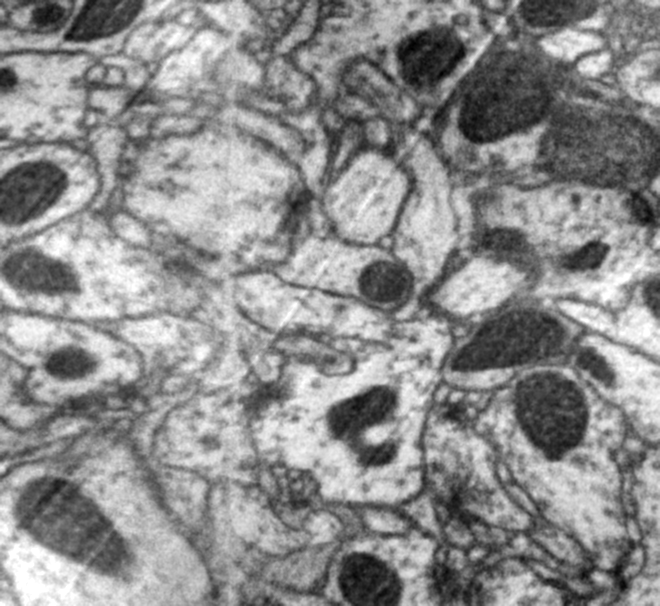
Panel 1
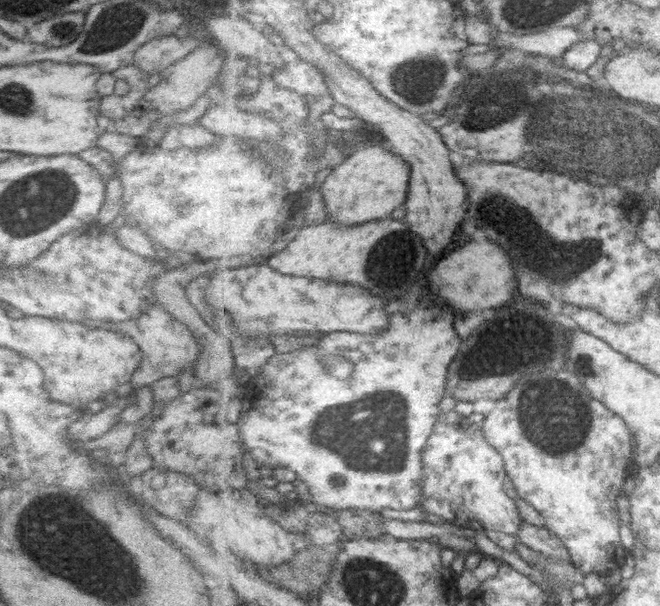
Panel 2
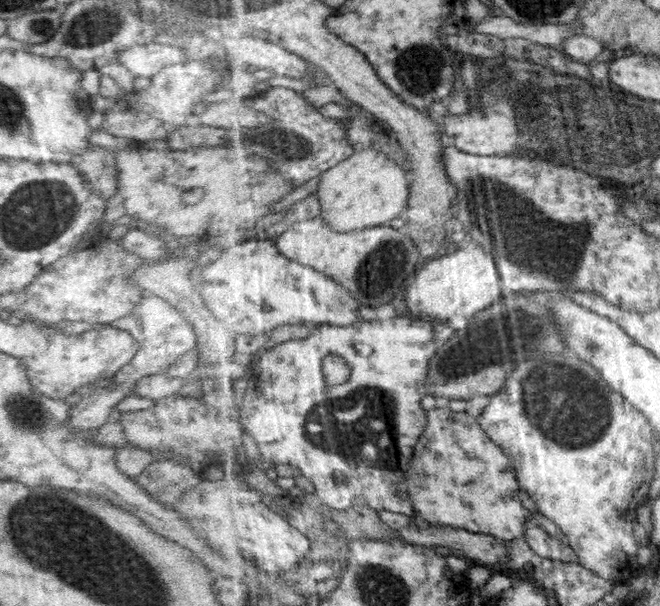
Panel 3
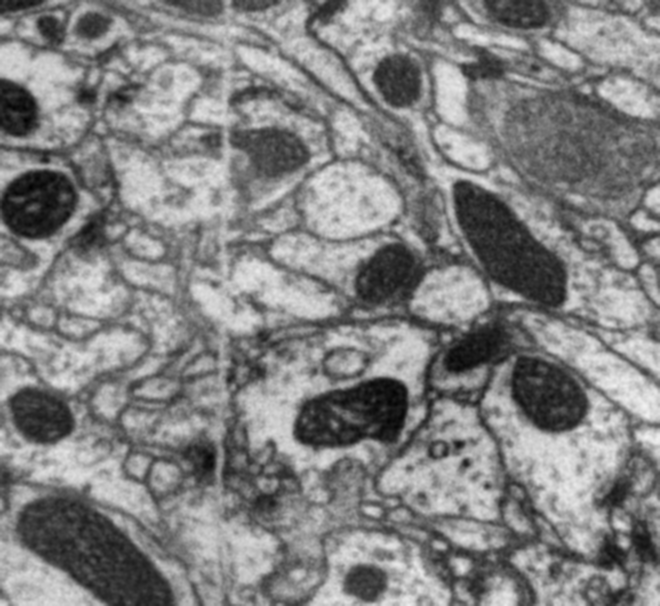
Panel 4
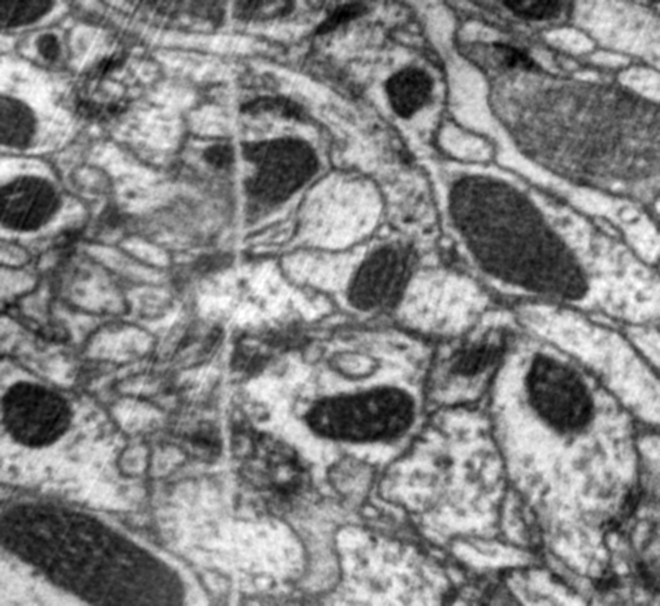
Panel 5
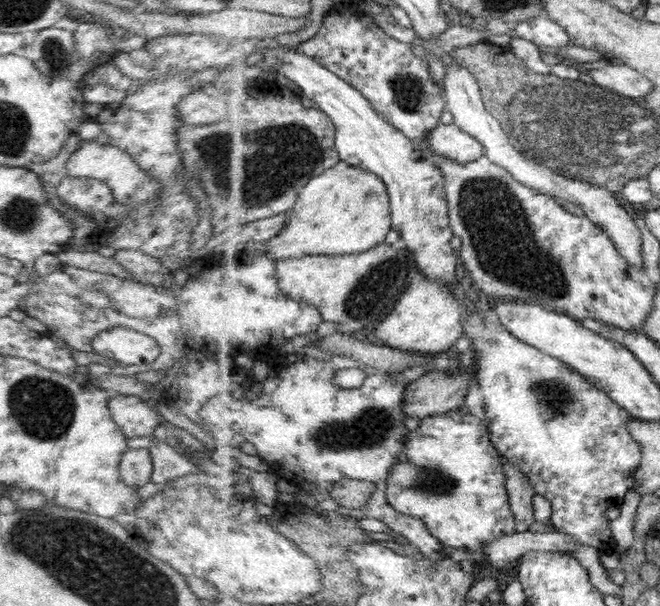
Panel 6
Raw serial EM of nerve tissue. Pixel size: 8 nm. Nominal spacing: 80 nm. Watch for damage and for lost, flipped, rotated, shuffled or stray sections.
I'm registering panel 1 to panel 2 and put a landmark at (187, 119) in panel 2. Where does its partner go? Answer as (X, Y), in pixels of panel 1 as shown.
(186, 108)

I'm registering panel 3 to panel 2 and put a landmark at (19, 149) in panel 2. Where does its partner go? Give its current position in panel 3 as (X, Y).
(12, 156)

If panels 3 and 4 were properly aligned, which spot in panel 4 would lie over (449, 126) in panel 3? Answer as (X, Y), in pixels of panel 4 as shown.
(438, 136)

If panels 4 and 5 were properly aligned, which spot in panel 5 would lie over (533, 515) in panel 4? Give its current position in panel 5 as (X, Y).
(537, 537)

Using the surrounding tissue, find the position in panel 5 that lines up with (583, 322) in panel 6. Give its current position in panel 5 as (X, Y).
(591, 320)

